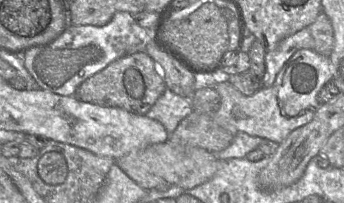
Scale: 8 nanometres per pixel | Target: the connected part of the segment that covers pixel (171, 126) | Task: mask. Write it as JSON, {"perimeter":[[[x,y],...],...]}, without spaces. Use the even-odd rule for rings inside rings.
{"perimeter":[[[167,88],[162,96],[147,112],[146,116],[150,119],[160,122],[165,127],[168,134],[171,135],[175,131],[179,123],[193,111],[192,98],[181,97]]]}

